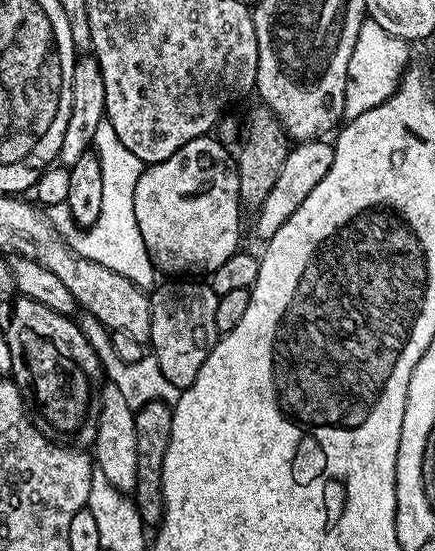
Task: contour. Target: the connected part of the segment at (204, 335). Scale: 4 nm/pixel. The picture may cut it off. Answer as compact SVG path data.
M206 282L170 283L174 284L166 284L163 288L155 287L149 293L152 310L149 347L160 370L164 370L164 378L168 378L172 386L181 390L196 382L200 366L204 366L208 354L220 339L216 326L216 306L219 297Z

